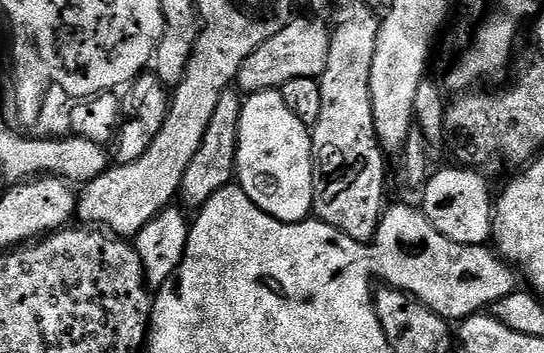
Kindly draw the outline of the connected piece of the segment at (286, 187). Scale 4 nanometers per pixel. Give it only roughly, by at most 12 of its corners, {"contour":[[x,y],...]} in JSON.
{"contour":[[280,91],[244,98],[236,180],[280,221],[313,212],[313,139]]}

